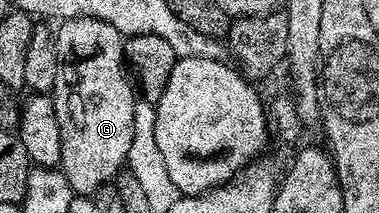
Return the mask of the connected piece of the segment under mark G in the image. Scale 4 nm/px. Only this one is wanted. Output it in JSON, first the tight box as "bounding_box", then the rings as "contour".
{"bounding_box":[53,17,136,195],"contour":[[[69,17],[62,22],[59,34],[53,37],[57,51],[57,79],[53,100],[57,123],[61,127],[61,159],[59,165],[75,195],[93,195],[102,185],[109,185],[119,176],[127,163],[129,143],[133,143],[133,111],[136,90],[129,80],[123,60],[123,34],[101,19]]]}

